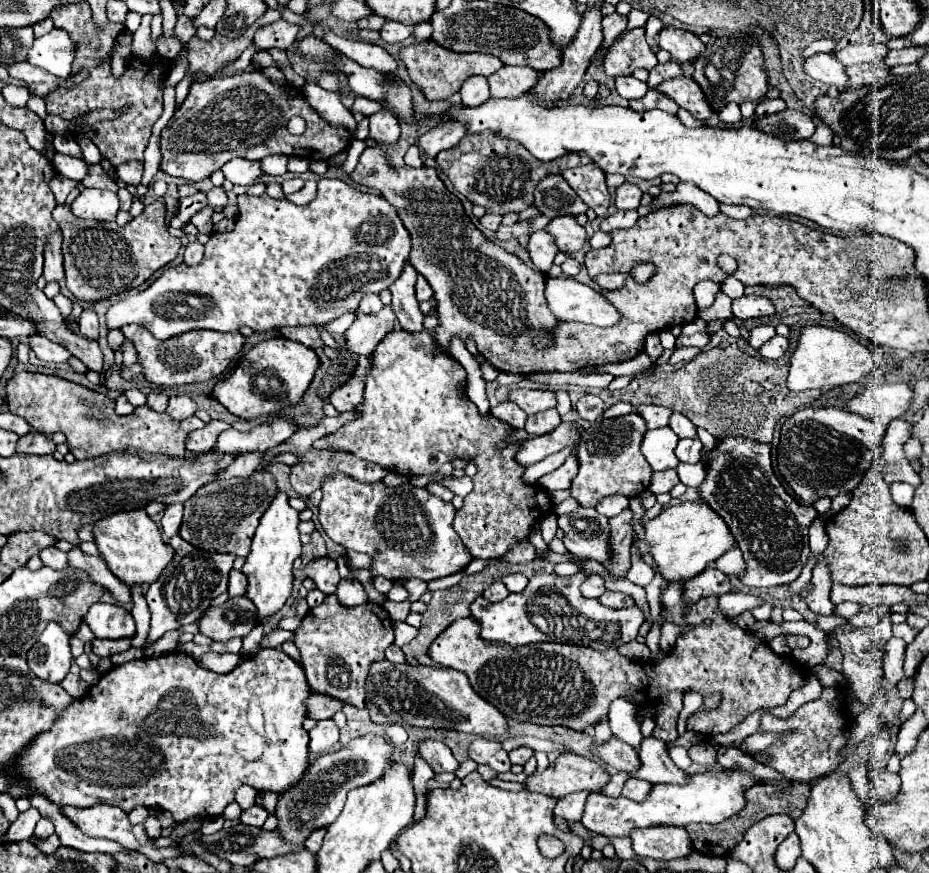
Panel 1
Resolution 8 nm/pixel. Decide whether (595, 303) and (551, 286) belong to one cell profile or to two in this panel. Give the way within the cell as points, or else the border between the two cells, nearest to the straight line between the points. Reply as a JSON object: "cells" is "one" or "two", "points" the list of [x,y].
{"cells":"one","points":[[573,299]]}

